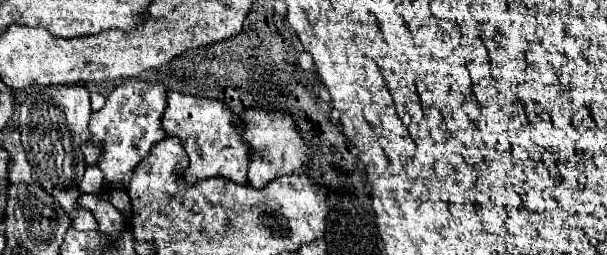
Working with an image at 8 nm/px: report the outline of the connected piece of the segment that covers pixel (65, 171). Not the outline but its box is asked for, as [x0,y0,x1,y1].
[20,87,98,231]

